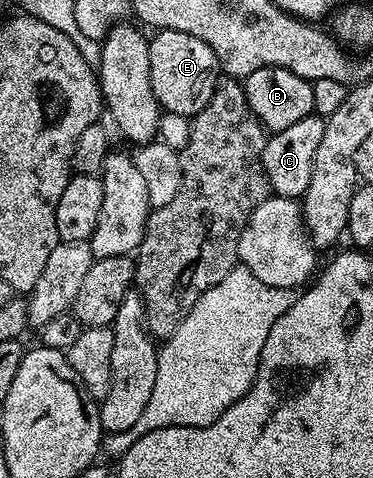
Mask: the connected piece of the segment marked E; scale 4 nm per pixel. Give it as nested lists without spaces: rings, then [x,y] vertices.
[[[156,30],[149,39],[149,81],[153,81],[153,97],[157,97],[163,111],[193,117],[209,105],[209,97],[221,82],[221,72],[213,49],[201,37]]]

